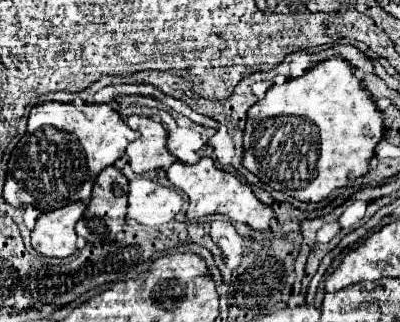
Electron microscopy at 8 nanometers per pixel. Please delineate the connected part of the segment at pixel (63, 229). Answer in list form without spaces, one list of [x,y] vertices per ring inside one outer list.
[[[71,202],[59,210],[41,214],[31,232],[33,248],[43,256],[55,258],[71,256],[77,250],[75,224],[81,218],[83,210],[85,210],[83,202]]]

